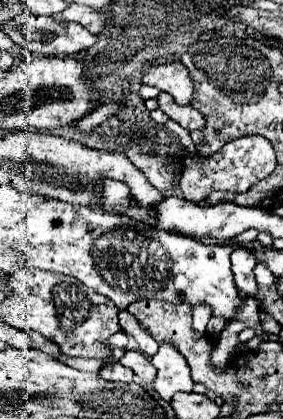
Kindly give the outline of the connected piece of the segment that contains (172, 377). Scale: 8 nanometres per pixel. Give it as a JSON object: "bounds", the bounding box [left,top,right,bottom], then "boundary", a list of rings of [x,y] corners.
{"bounds":[150,347,194,401],"boundary":[[[160,347],[158,353],[150,359],[156,367],[156,379],[152,381],[152,389],[160,395],[160,399],[170,401],[174,393],[184,391],[190,393],[194,381],[190,377],[190,367],[174,347]]]}

